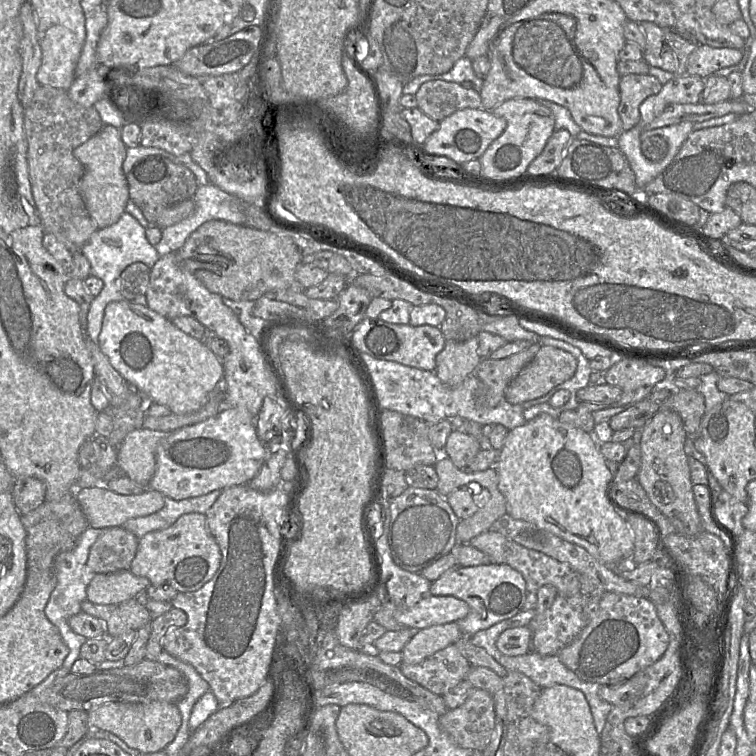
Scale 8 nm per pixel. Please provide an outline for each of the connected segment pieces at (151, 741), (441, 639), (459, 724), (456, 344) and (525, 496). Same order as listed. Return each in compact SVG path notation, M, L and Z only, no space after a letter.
M164 701L149 703L109 702L88 712L91 728L97 728L118 736L129 747L143 754L162 751L170 744L181 726L181 715L176 704Z
M458 623L434 625L413 632L412 637L401 651L401 664L421 663L435 652L457 642L463 633Z
M474 688L465 702L439 717L439 727L454 742L473 751L483 751L495 728L495 704L485 690Z
M478 338L446 341L436 356L435 374L447 387L457 388L473 373L482 360L478 354Z
M541 414L534 419L527 421L524 425L510 430L505 439L505 443L499 451L499 456L496 463L498 473L498 488L506 500L506 511L514 519L523 520L534 524L540 529L546 530L570 543L576 544L584 548L597 561L608 568L613 568L615 571L625 569L626 564L631 561L634 553L634 536L625 515L622 516L616 511L616 507L608 498L610 486L614 479L614 473L617 472L618 462L608 462L602 453L599 451L597 443L594 441L594 434L584 432L569 424L562 423L558 418L554 418L549 414Z

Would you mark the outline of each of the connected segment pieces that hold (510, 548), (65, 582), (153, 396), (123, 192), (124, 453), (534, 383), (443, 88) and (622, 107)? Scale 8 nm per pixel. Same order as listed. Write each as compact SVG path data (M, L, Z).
M490 530L473 538L469 544L486 554L493 564L506 564L521 573L526 582L527 593L537 593L544 585L552 585L557 595L570 598L581 593L579 575L566 563L561 563L541 552L527 549L505 536Z
M88 527L77 539L75 545L61 552L55 560L56 585L45 607L45 614L50 622L59 630L64 643L69 648L69 654L63 662L63 667L71 670L74 662L80 658L81 646L88 640L86 637L75 633L69 626L71 616L81 612L81 604L87 599L87 588L95 572L88 566L87 560L90 548L100 535L102 529Z
M123 299L107 304L104 310L98 346L110 361L113 368L149 402L167 406L172 413L183 415L203 407L209 394L222 383L224 369L219 359L201 340L179 328L171 320L151 310L146 305L134 304Z
M104 125L99 133L74 150L75 157L84 168L80 193L98 229L113 225L126 212L125 207L130 200L128 184L123 172L126 153L127 147L122 141L121 129L111 125Z
M137 428L117 448L117 469L141 486L148 486L156 469L156 450L166 433Z
M541 346L533 360L509 383L505 399L511 404L539 398L569 380L577 369L576 358L562 349Z
M445 80L423 83L415 97L417 107L437 122L461 109L482 108L480 94L477 91Z
M650 74L620 76L618 114L623 131L631 130L641 121L641 103L649 96L658 94L662 86L660 81Z

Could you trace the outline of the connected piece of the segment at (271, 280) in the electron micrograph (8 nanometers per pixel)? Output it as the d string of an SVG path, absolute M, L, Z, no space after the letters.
M210 220L202 224L176 254L180 268L193 274L210 292L234 301L256 301L272 290L296 288L295 271L302 262L302 251L290 237L223 220Z

